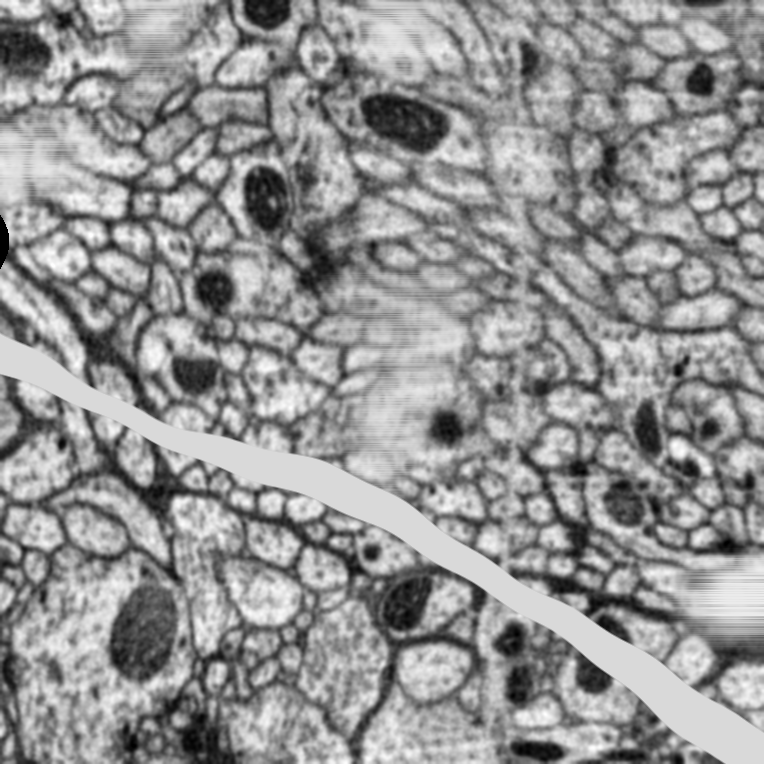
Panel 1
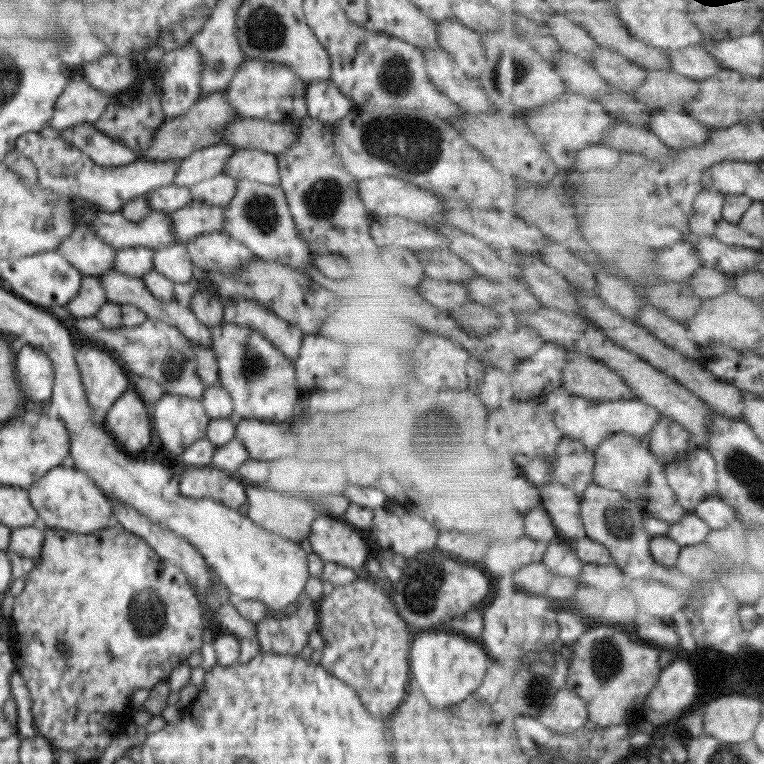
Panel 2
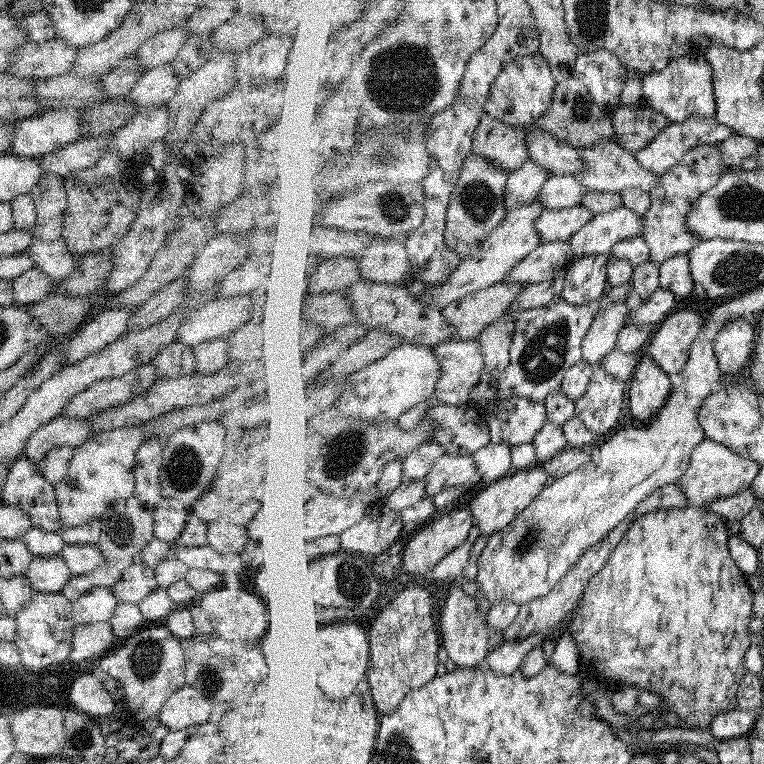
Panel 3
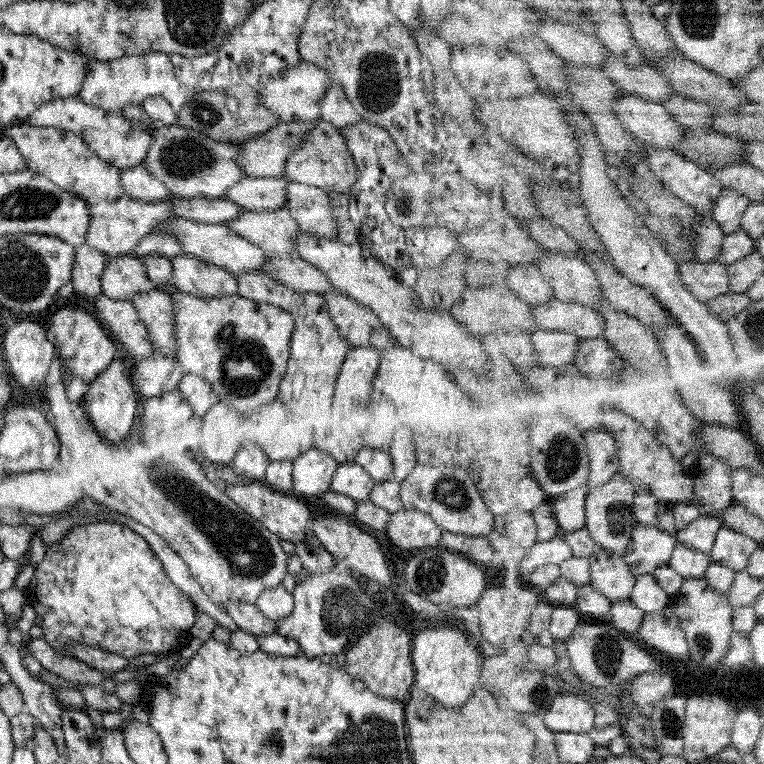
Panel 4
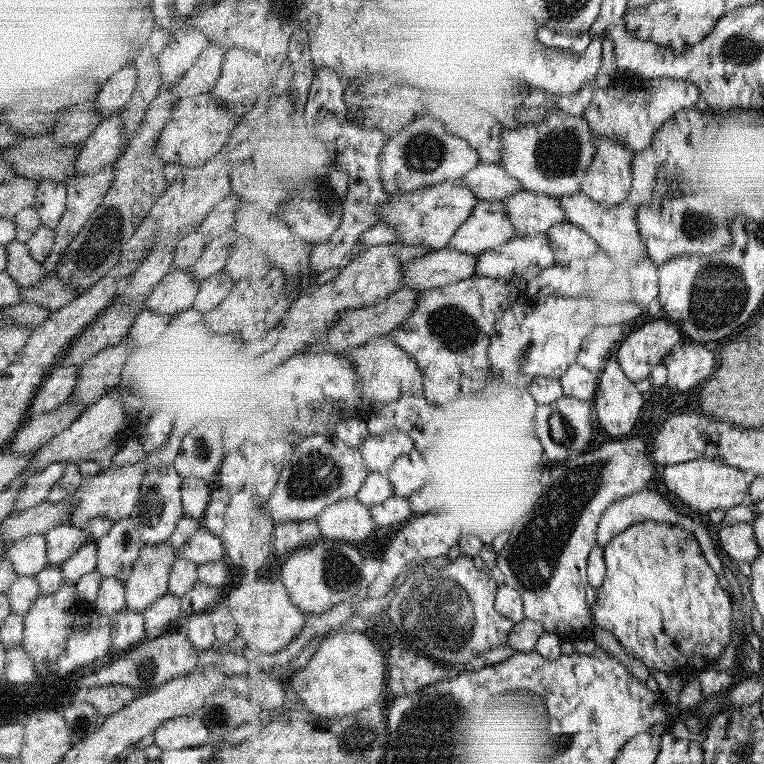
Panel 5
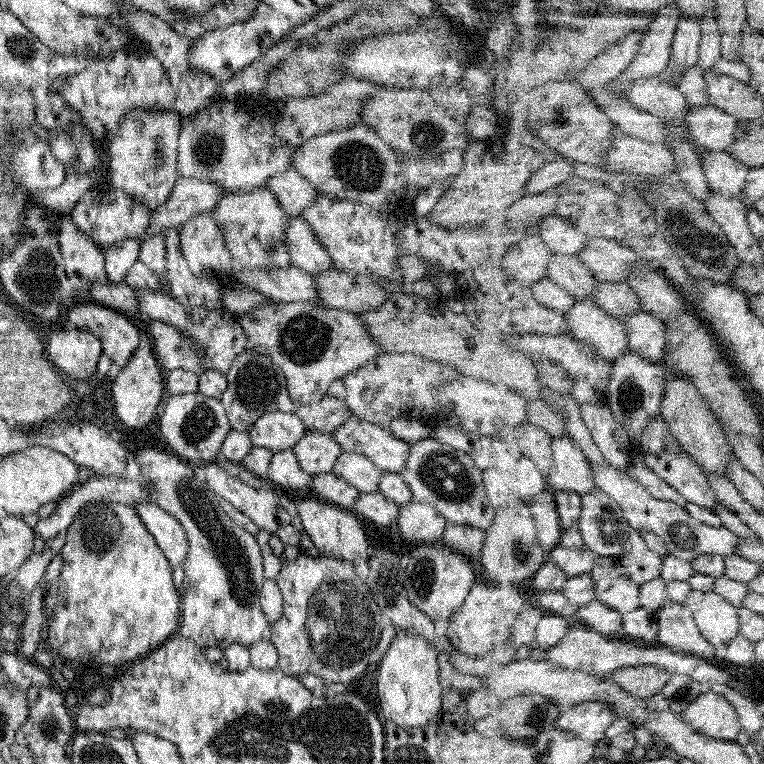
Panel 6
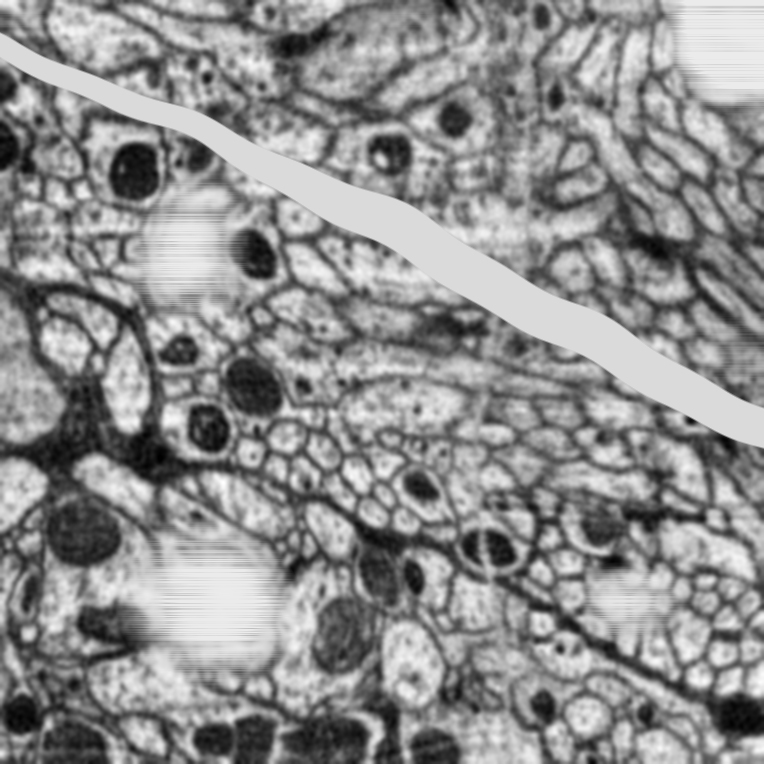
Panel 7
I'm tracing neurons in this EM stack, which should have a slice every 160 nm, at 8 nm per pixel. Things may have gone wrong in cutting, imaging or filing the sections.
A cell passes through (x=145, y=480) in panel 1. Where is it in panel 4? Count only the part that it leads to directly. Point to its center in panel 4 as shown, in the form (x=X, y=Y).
(x=111, y=403)

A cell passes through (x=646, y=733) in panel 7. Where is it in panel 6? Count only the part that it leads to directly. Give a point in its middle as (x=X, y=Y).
(x=712, y=713)

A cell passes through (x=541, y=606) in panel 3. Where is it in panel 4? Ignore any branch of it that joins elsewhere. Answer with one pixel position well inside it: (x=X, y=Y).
(x=249, y=618)

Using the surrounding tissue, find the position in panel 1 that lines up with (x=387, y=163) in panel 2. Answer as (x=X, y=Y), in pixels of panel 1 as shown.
(x=396, y=147)

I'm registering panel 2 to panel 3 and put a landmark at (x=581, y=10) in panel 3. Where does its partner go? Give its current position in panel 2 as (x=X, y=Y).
(x=211, y=5)

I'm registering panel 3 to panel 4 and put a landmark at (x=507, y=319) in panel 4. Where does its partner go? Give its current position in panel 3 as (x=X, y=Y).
(x=246, y=324)

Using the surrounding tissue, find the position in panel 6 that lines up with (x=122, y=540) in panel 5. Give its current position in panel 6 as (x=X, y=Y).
(x=640, y=554)

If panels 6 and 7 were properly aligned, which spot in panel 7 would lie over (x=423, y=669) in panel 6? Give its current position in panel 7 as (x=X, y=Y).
(x=434, y=652)

